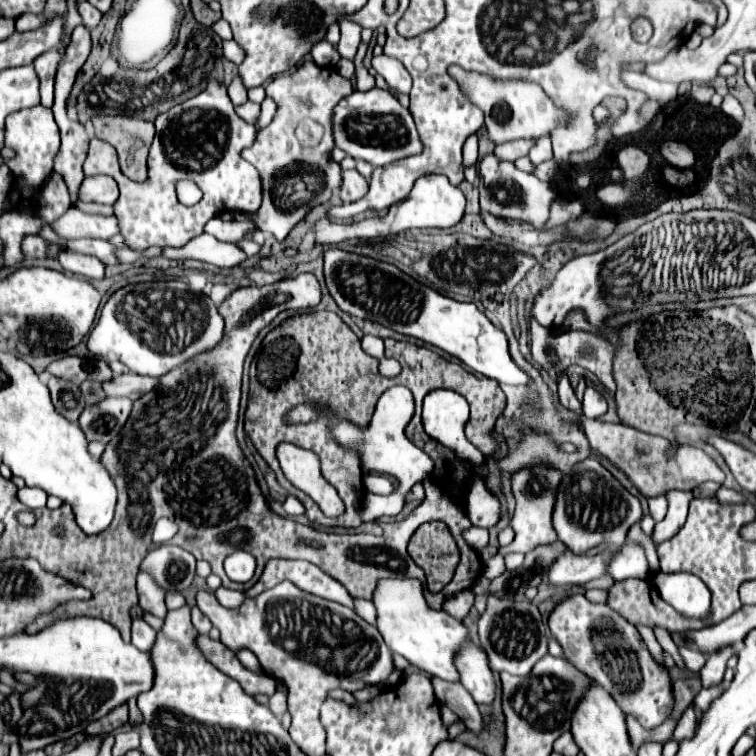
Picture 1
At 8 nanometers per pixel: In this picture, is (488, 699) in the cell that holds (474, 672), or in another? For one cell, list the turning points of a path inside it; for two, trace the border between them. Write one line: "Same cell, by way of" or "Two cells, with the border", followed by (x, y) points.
Same cell, by way of (482, 686)

